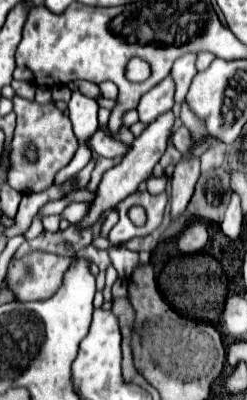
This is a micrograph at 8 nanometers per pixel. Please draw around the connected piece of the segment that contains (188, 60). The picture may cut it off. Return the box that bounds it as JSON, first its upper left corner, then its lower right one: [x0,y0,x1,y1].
[172,53,198,105]

